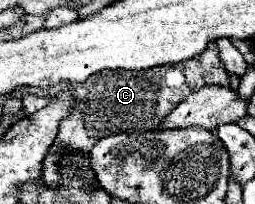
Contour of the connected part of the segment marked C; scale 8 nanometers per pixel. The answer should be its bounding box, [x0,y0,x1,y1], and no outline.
[43,42,229,186]

